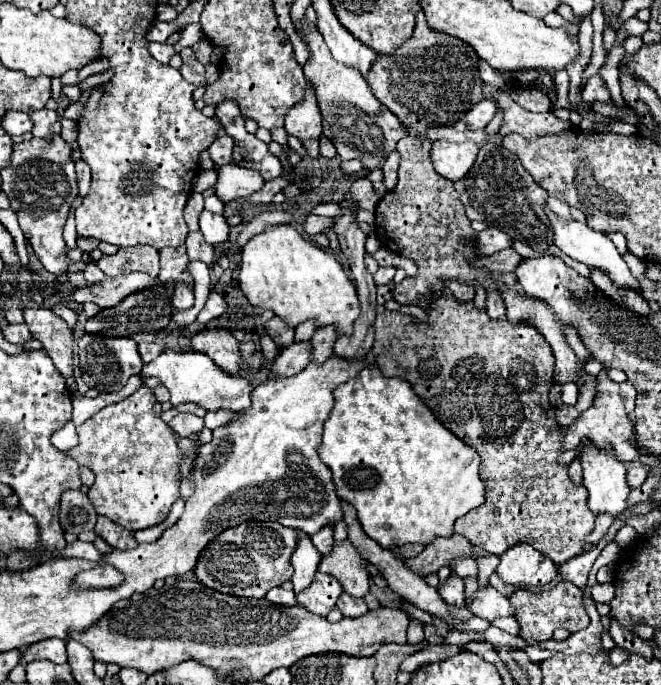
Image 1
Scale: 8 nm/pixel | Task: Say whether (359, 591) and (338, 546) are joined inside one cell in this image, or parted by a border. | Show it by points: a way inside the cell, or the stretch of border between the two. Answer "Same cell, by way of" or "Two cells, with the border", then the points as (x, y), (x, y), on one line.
Same cell, by way of (362, 588)

